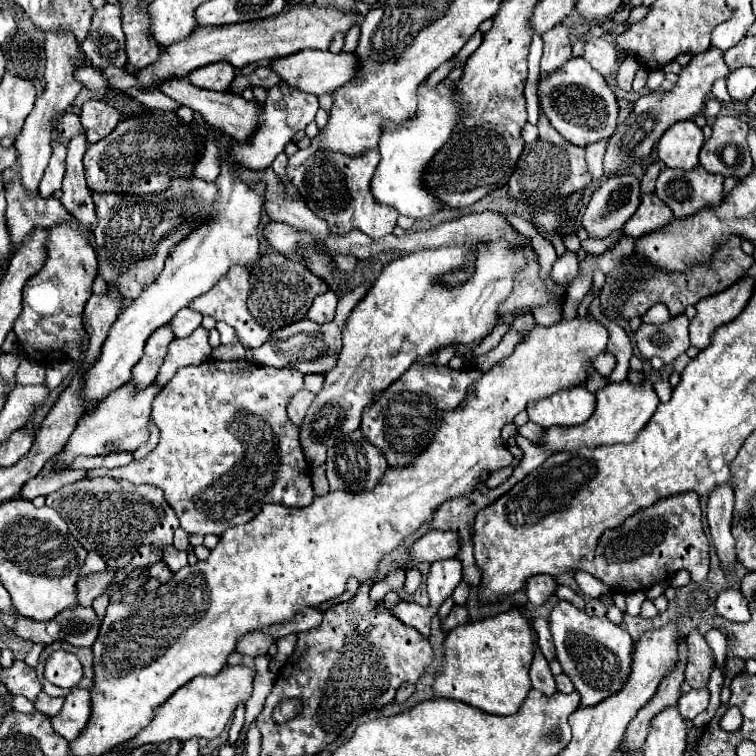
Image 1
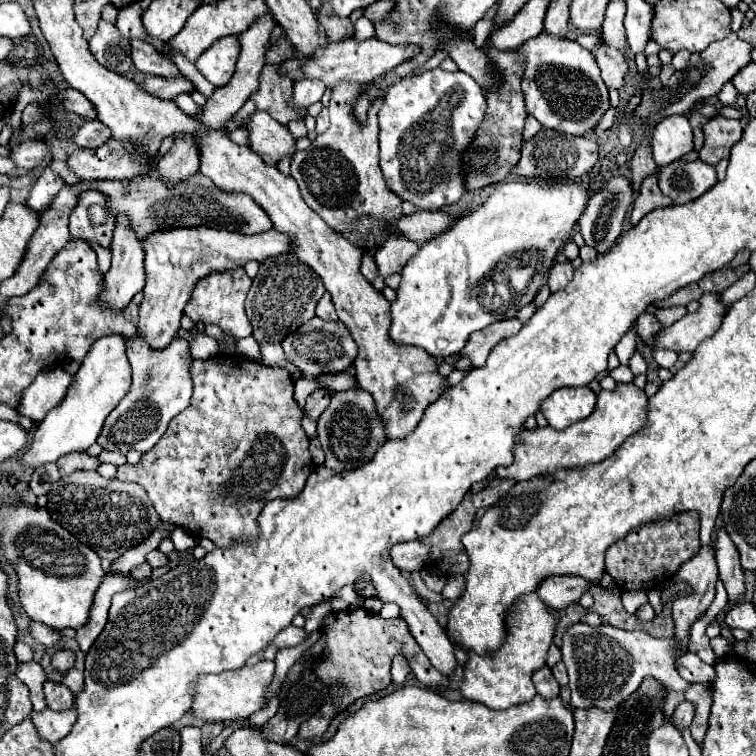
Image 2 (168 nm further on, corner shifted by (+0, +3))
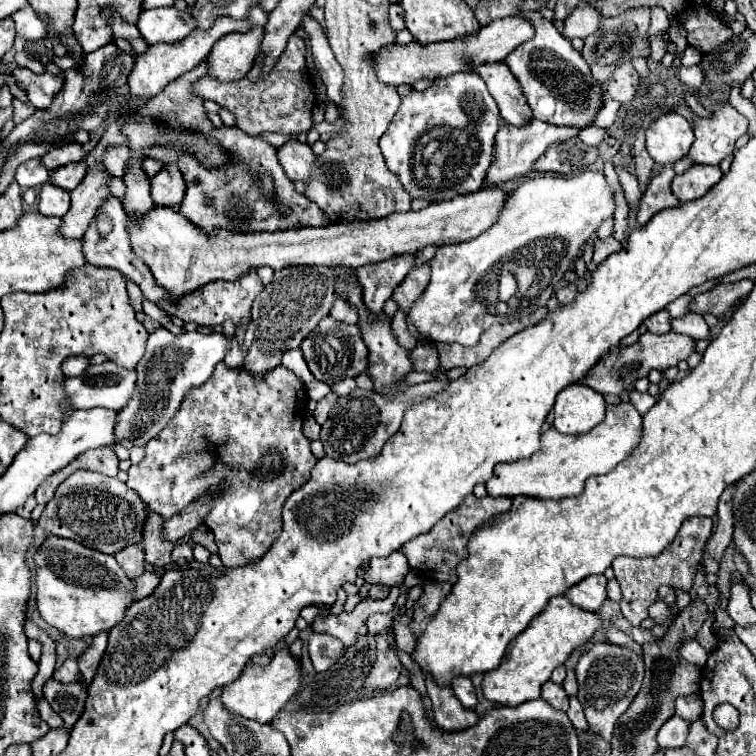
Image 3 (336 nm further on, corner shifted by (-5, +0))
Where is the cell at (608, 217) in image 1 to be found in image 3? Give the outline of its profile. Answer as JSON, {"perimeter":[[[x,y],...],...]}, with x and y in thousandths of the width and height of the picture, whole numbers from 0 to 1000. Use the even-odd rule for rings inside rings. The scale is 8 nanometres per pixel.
{"perimeter":[[[787,316],[784,329],[787,329],[784,348],[787,348],[787,351],[792,351],[792,348],[798,348],[808,335],[821,332],[821,329],[824,329],[824,324],[821,324],[819,319],[813,319],[813,316]]]}

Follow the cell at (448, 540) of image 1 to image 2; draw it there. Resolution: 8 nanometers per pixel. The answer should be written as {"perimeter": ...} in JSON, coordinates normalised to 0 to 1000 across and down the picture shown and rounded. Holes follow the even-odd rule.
{"perimeter":[[[556,714],[524,720],[519,725],[519,743],[529,754],[558,754],[569,743],[569,725]]]}

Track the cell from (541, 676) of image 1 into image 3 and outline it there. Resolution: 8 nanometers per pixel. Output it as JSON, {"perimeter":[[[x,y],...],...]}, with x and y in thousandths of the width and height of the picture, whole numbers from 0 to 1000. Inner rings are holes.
{"perimeter":[[[724,901],[716,914],[716,925],[721,925],[731,938],[750,940],[753,938],[753,922],[742,906],[731,906],[731,901]]]}

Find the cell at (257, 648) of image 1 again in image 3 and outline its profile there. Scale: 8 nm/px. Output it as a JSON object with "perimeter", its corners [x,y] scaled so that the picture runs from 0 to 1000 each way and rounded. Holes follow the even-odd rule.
{"perimeter":[[[411,837],[406,851],[417,888],[433,888],[456,866],[456,853],[440,840]]]}

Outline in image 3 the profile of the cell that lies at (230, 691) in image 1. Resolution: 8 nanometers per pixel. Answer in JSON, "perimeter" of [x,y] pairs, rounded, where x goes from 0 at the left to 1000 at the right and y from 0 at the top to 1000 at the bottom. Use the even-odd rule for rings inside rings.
{"perimeter":[[[374,856],[361,866],[356,880],[351,882],[335,880],[335,877],[327,880],[316,898],[295,909],[292,927],[311,946],[319,946],[343,956],[358,956],[358,951],[396,914],[396,906],[398,906],[398,874],[385,866],[382,856]]]}

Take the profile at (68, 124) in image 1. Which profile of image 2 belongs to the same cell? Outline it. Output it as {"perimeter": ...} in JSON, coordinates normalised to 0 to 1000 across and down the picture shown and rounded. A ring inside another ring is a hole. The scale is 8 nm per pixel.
{"perimeter":[[[124,159],[124,161],[111,161],[98,177],[95,188],[106,196],[127,196],[127,193],[135,193],[143,185],[143,180],[146,180],[146,172],[135,161]]]}

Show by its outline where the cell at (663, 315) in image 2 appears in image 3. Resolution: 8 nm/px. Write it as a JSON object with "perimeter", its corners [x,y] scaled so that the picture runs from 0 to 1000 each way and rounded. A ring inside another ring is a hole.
{"perimeter":[[[910,413],[901,422],[890,422],[888,433],[893,440],[903,440],[917,448],[935,448],[935,443],[938,443],[938,433],[930,425],[930,419],[917,413]]]}

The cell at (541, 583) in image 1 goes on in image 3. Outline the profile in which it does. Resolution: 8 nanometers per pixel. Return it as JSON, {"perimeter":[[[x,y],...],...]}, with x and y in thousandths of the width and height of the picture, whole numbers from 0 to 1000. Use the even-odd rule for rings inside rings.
{"perimeter":[[[782,761],[776,766],[771,766],[769,771],[758,774],[747,790],[753,795],[758,795],[761,800],[771,803],[771,806],[779,806],[779,808],[790,808],[798,795],[803,792],[803,763],[800,761]]]}

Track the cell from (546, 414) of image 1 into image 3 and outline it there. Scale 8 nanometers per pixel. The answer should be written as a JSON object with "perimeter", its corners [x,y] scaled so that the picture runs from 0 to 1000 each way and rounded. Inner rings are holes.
{"perimeter":[[[758,507],[737,522],[731,538],[734,544],[731,565],[739,573],[750,575],[776,573],[800,554],[800,538],[803,533],[795,520],[769,507]]]}

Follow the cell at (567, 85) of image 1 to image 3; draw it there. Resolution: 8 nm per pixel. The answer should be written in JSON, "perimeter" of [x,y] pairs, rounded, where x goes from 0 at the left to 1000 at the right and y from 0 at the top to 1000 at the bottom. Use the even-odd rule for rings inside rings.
{"perimeter":[[[689,15],[689,22],[702,28],[708,36],[708,49],[689,57],[671,73],[668,83],[689,110],[697,136],[705,144],[705,155],[731,165],[776,168],[787,160],[798,139],[798,118],[784,107],[779,86],[769,81],[769,70],[755,62],[753,54],[737,41],[737,36],[724,28],[713,15]]]}

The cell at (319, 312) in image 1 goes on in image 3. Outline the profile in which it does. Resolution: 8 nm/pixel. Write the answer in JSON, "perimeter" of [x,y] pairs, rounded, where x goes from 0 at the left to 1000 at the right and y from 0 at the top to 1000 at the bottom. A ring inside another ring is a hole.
{"perimeter":[[[448,393],[438,409],[438,419],[443,419],[446,425],[456,425],[456,427],[472,427],[475,417],[472,409],[454,393]]]}

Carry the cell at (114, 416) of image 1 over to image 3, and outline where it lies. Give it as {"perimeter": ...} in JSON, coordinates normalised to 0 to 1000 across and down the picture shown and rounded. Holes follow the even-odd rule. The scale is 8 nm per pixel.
{"perimeter":[[[218,433],[202,438],[194,451],[194,464],[181,480],[181,520],[173,525],[171,536],[155,546],[155,583],[173,581],[176,589],[189,591],[197,581],[208,578],[208,573],[226,557],[229,546],[234,546],[250,512],[269,509],[282,496],[284,483],[295,478],[303,464],[306,448],[308,446],[295,440],[269,443],[263,438],[229,443]]]}

